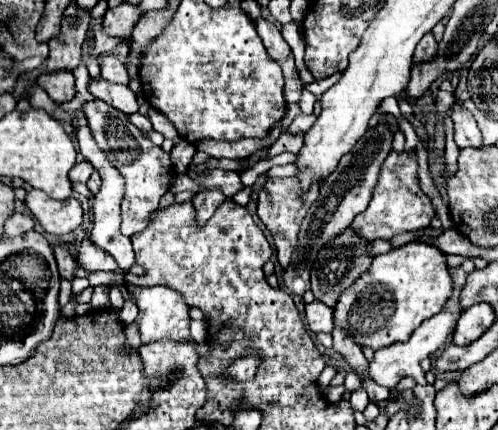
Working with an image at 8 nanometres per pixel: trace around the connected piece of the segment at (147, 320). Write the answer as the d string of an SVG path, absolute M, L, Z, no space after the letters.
M129 284L129 290L135 294L137 298L137 308L139 308L139 316L135 320L135 324L139 326L139 336L143 344L151 344L157 340L193 340L189 334L189 306L185 306L185 302L181 300L181 294L177 294L171 288L165 286L153 286L153 288L137 288L133 284Z

